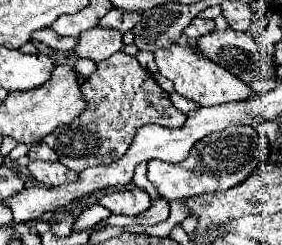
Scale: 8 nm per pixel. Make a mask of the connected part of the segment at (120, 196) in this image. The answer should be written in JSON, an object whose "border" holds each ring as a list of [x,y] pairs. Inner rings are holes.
{"border":[[[129,189],[129,191],[115,191],[109,195],[103,195],[99,199],[99,205],[107,207],[111,213],[121,215],[141,215],[149,209],[151,197],[143,189]]]}

